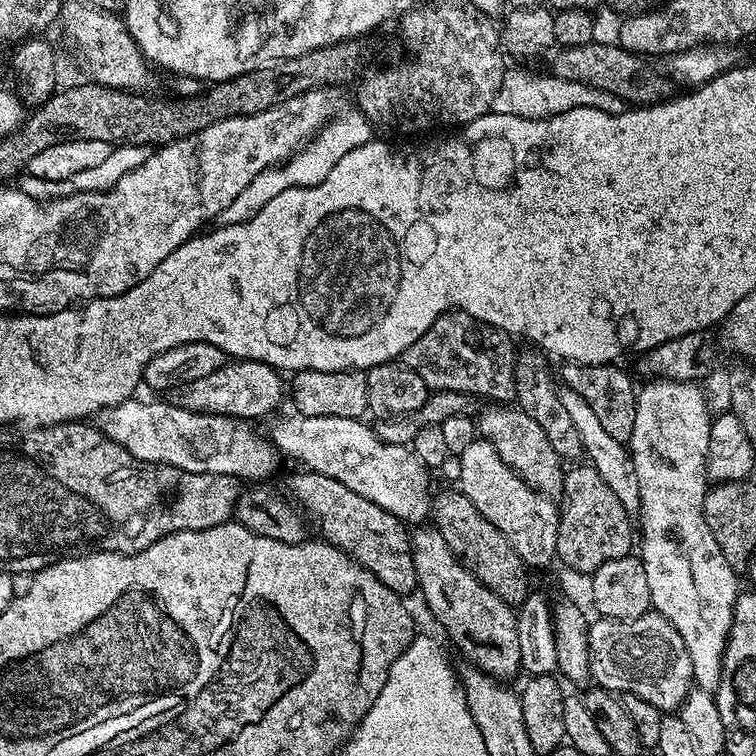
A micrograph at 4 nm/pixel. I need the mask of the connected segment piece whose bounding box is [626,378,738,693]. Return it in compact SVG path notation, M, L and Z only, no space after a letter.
M656 378L645 388L641 387L636 394L634 430L626 445L638 476L641 495L638 521L644 530L644 537L638 540L638 556L644 561L652 608L666 618L678 634L682 634L686 654L690 654L693 681L708 692L715 693L738 597L738 572L730 566L730 562L726 562L726 554L722 554L722 546L718 546L718 538L714 538L704 517L704 498L710 491L708 451L713 417L708 416L708 400L700 386L696 382Z

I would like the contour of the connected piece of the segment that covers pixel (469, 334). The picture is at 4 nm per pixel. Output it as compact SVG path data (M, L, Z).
M459 310L443 312L404 352L403 364L422 378L430 390L463 392L469 397L485 396L488 402L512 402L516 399L514 356L504 345L505 333L491 328L478 318Z

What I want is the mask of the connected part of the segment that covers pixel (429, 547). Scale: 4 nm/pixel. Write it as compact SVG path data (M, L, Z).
M420 526L411 533L410 536L410 551L412 554L412 561L414 562L414 574L416 575L416 582L418 585L419 595L424 595L424 604L432 611L432 616L438 623L444 627L446 635L452 639L452 644L465 656L467 663L471 667L482 670L487 676L492 676L494 679L501 682L512 682L516 675L521 675L522 669L520 667L520 647L518 646L518 626L516 625L516 612L513 605L507 604L502 598L498 598L498 594L494 594L486 586L482 586L482 582L478 582L478 578L474 578L474 574L470 574L470 570L466 570L466 566L460 564L460 560L450 550L450 546L446 546L446 538L442 538L442 534L434 526Z

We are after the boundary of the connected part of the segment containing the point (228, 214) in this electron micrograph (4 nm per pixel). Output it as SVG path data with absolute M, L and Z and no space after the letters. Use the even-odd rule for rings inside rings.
M359 110L347 112L337 116L335 120L328 121L320 135L301 148L291 160L285 160L283 164L275 168L267 168L262 174L258 174L258 178L254 178L254 182L250 182L250 186L246 186L246 190L242 190L242 194L238 194L238 198L234 198L234 202L230 202L230 206L224 211L222 217L223 223L240 224L242 221L250 219L251 216L262 210L262 206L266 206L266 202L270 202L270 198L278 198L278 194L282 194L282 190L321 184L326 178L326 174L330 174L330 170L334 170L334 166L338 166L338 158L342 158L342 154L350 154L350 150L373 139L372 123L365 118L364 113Z

